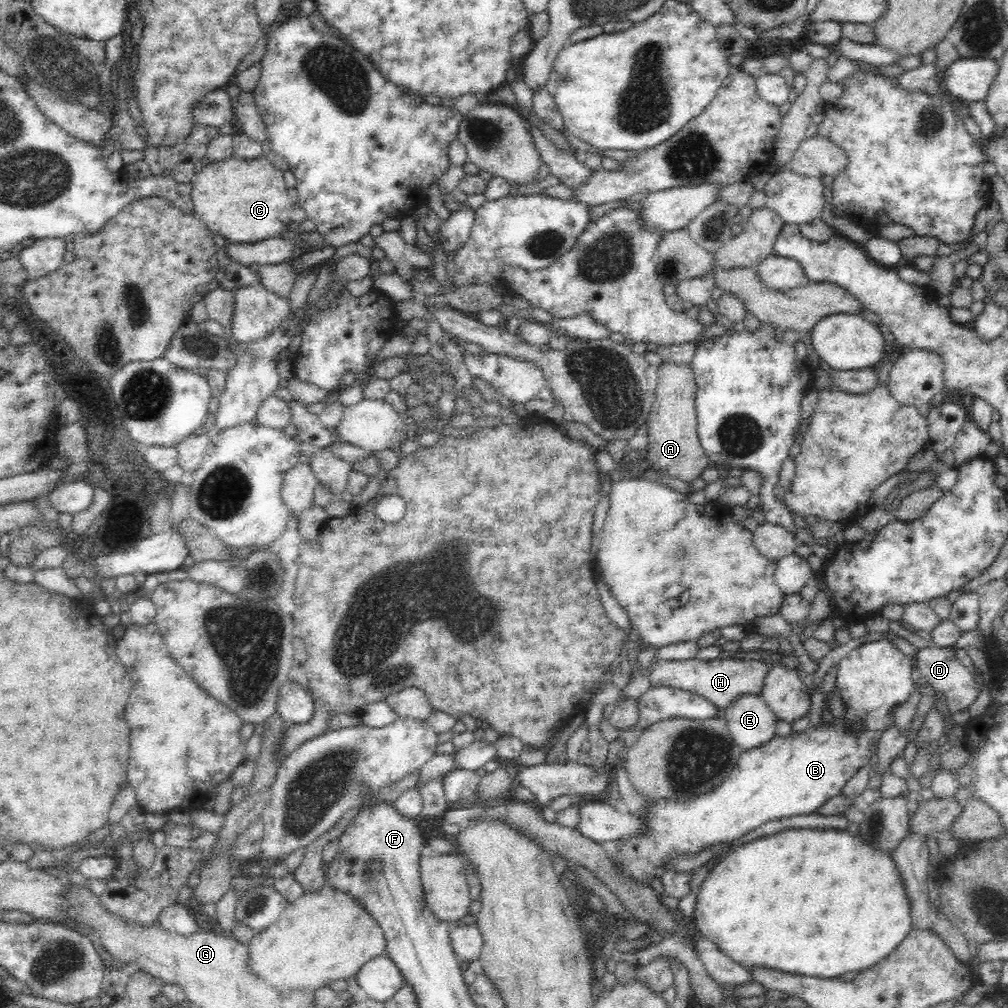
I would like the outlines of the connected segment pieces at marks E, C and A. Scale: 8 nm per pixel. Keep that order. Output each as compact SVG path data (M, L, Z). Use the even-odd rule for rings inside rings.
M744 694L735 699L722 712L734 738L743 750L756 748L776 736L779 718L770 710L758 694Z
M267 153L255 159L212 161L195 173L191 199L193 213L216 236L232 243L255 243L279 236L291 222L289 210L292 201L283 179L283 170L277 169L266 159Z
M662 360L658 365L655 399L648 416L648 463L653 470L672 476L685 484L699 478L711 463L697 436L697 408L695 396L697 384L691 362L679 364Z

